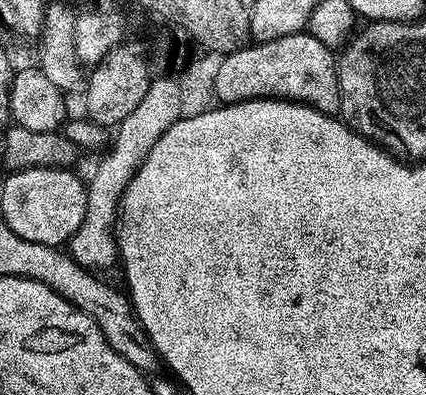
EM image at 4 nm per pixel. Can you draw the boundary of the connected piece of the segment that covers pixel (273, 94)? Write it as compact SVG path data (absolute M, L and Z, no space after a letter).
M308 31L284 35L282 38L271 41L248 44L243 49L223 56L220 71L216 74L215 95L223 105L235 105L238 101L255 99L281 99L296 101L299 105L310 105L322 113L337 114L342 100L338 90L338 66L335 50L324 47L324 43L320 43L320 39L316 39Z

